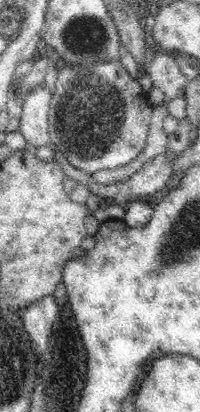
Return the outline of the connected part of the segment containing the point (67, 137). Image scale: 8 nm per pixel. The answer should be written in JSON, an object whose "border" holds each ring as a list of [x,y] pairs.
{"border":[[[120,60],[67,64],[57,73],[48,114],[52,145],[87,174],[121,168],[145,148],[153,105]]]}

